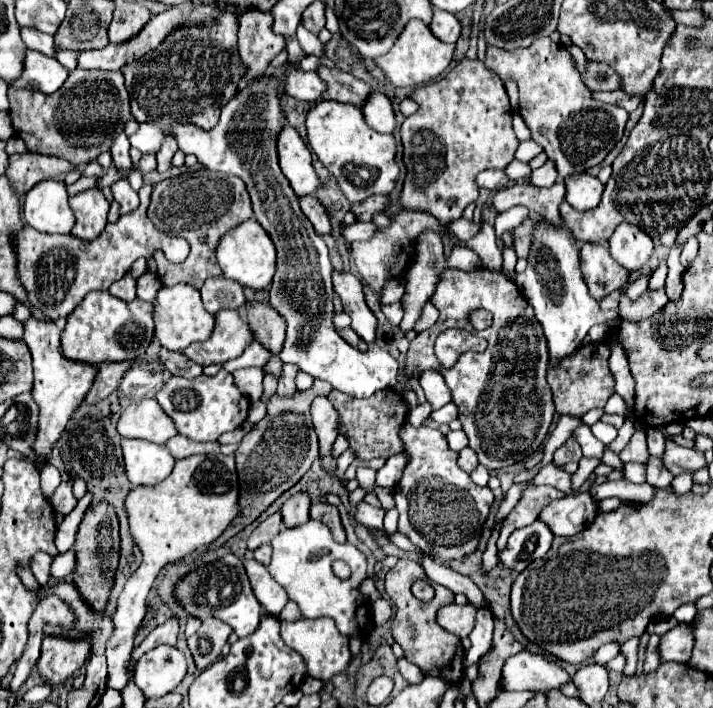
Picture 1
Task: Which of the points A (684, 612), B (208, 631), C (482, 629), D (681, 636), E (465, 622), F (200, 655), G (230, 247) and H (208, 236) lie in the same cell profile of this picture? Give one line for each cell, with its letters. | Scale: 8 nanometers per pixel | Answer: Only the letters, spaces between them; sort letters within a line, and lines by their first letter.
A
B F
C
D
E
G
H

